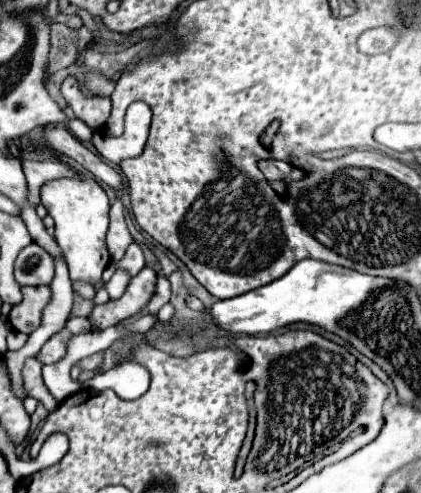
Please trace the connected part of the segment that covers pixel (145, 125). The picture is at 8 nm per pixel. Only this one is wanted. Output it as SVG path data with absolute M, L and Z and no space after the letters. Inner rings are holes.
M137 101L132 103L125 115L125 130L120 137L105 137L95 133L93 145L103 159L117 165L125 157L137 157L143 151L152 119L151 108Z

